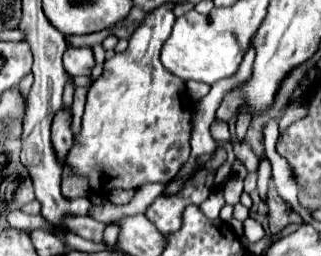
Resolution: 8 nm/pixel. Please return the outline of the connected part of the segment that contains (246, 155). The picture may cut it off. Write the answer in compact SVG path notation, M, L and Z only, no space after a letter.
M237 143L235 155L237 155L237 159L245 165L247 173L255 173L255 171L257 171L257 167L259 167L259 157L255 155L255 151L251 151L249 145L245 145L245 143Z

